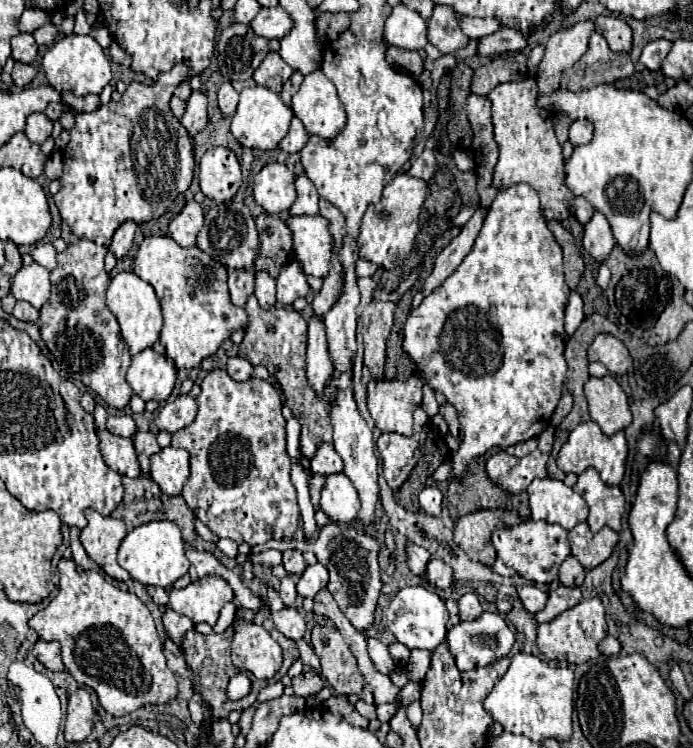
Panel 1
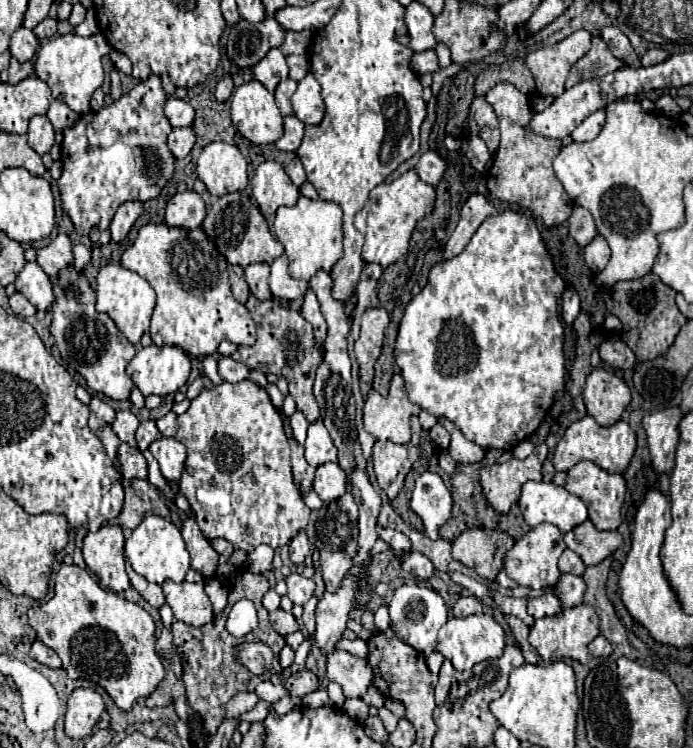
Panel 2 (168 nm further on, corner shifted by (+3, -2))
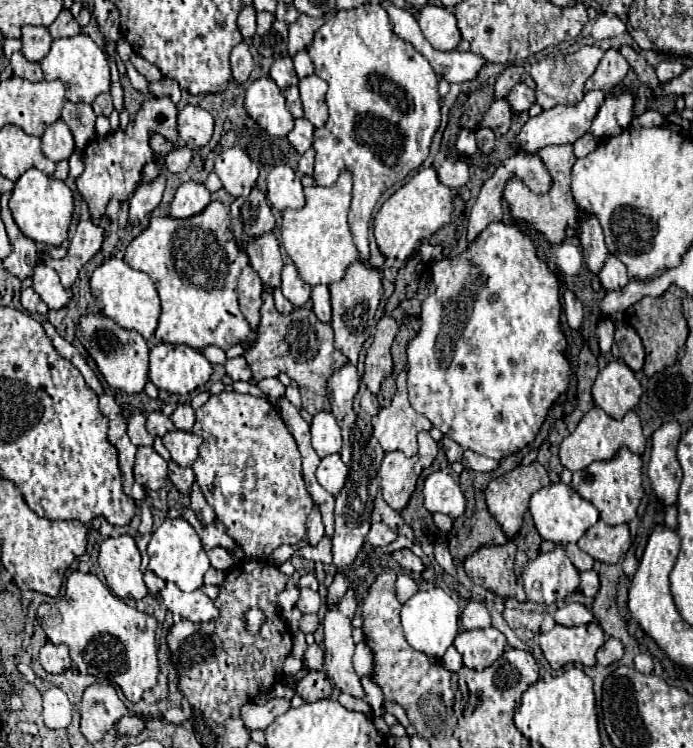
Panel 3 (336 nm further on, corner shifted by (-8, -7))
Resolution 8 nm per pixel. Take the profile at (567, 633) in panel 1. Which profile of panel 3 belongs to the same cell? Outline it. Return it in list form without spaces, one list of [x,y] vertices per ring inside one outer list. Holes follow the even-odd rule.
[[[599,623],[565,627],[555,625],[551,631],[541,633],[537,643],[553,669],[561,669],[567,663],[595,665],[595,653],[605,643]]]

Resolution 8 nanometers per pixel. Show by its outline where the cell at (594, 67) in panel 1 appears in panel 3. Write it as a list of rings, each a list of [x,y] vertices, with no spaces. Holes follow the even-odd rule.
[[[607,49],[597,71],[585,83],[585,91],[589,91],[589,83],[591,83],[591,89],[607,91],[607,89],[619,85],[623,81],[623,77],[627,75],[627,71],[629,71],[629,63],[623,59],[623,55],[617,49]]]

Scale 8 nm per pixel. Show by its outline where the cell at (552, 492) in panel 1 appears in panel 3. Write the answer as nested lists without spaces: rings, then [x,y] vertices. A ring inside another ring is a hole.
[[[561,481],[551,483],[551,485],[539,489],[537,493],[533,493],[531,503],[529,503],[529,511],[533,515],[539,535],[543,539],[559,543],[559,545],[577,543],[583,537],[583,533],[599,521],[599,511],[595,509],[595,505],[585,501],[581,495],[577,495],[569,485],[565,485]]]

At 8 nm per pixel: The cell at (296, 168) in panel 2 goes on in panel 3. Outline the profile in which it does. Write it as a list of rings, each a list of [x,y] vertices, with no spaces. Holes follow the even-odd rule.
[[[307,149],[299,159],[299,171],[305,173],[305,175],[311,175],[313,173],[313,163],[315,163],[315,151]]]

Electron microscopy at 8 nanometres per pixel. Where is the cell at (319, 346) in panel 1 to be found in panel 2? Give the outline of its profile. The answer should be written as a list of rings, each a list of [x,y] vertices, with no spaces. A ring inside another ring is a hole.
[[[312,290],[306,292],[304,296],[304,304],[302,304],[302,316],[312,324],[314,328],[314,342],[316,342],[316,348],[324,348],[324,334],[326,334],[326,320],[320,312],[320,304],[316,300],[316,294]]]

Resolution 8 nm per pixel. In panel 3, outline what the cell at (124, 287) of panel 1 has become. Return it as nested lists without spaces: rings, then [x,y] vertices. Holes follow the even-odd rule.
[[[111,257],[103,261],[93,273],[91,273],[91,295],[95,297],[101,313],[109,319],[113,319],[119,327],[123,329],[133,329],[143,335],[143,339],[149,339],[155,333],[161,305],[159,305],[159,295],[149,279],[147,273],[131,269],[123,259]]]

